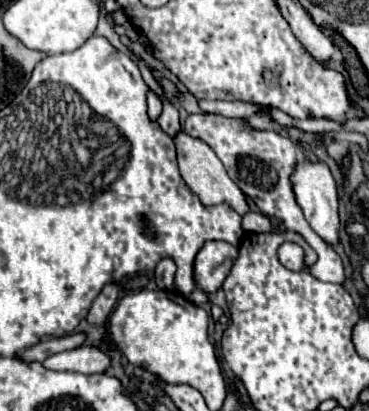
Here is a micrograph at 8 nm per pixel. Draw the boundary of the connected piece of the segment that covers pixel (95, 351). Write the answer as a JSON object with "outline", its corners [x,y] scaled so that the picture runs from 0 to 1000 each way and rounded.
{"outline":[[[244,839],[136,864],[130,873],[119,873],[114,888],[152,903],[211,903],[228,912],[255,912],[282,908],[298,893],[298,869],[282,844]]]}

